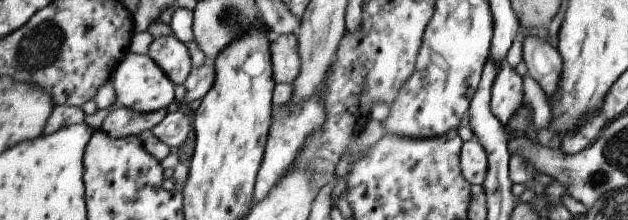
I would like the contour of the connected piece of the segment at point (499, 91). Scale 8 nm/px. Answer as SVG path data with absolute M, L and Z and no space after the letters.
M505 60L502 61L491 86L489 109L503 126L524 101L522 85L521 77Z

